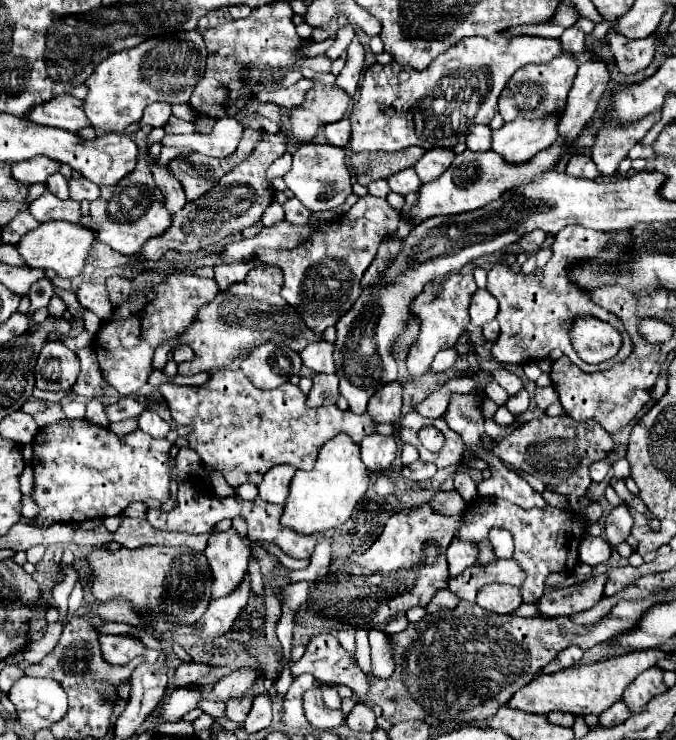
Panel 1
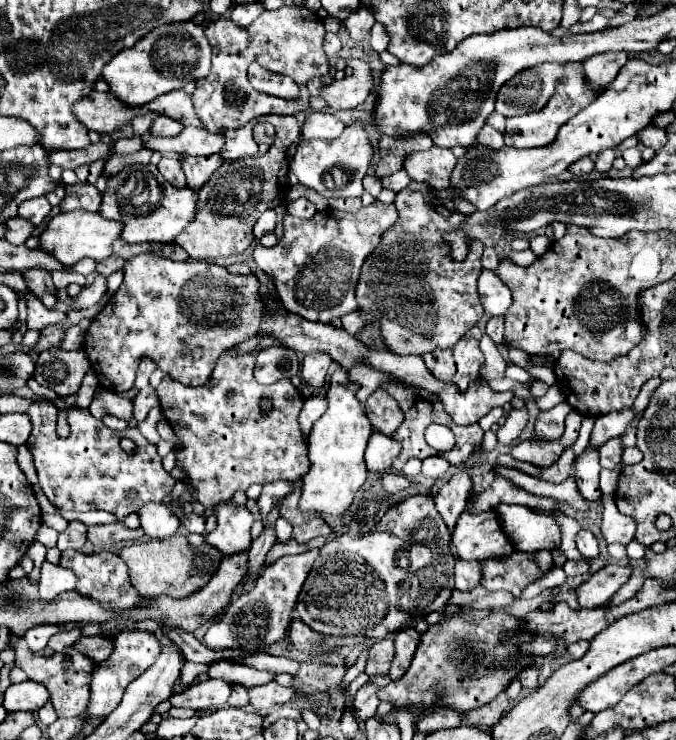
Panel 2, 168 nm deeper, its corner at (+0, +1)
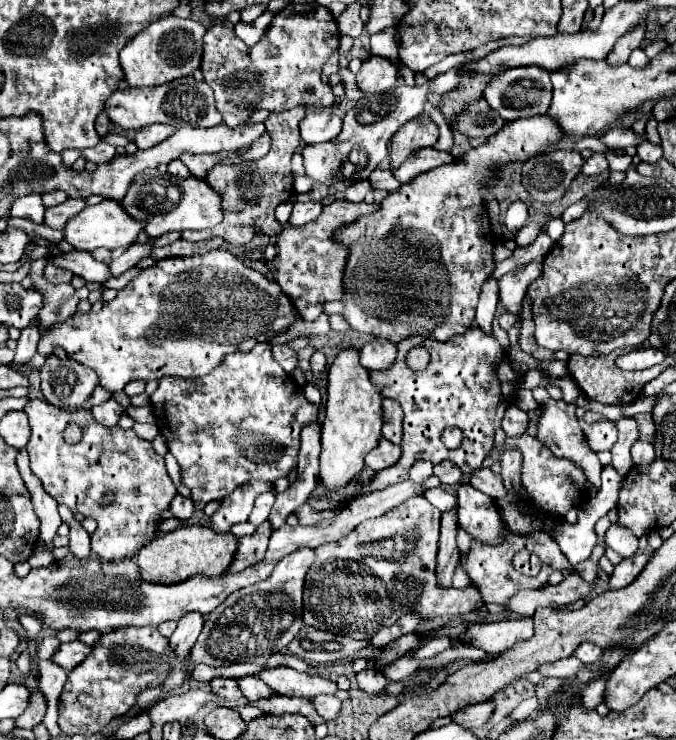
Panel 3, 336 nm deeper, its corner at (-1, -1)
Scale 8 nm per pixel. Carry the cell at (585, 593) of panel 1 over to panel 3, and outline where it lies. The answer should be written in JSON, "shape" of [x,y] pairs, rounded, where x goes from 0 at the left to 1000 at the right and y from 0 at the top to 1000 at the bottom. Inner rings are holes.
{"shape":[[[941,746],[932,754],[923,754],[914,765],[908,765],[908,773],[902,778],[899,795],[902,797],[914,797],[914,795],[923,795],[923,792],[935,789],[938,781],[953,770],[956,759],[959,759],[959,751],[950,749],[950,746]]]}

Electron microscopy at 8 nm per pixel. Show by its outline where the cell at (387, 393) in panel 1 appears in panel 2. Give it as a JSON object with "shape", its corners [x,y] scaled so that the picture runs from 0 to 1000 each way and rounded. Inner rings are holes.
{"shape":[[[567,524],[555,527],[555,532],[549,532],[549,538],[543,538],[540,551],[543,551],[543,562],[552,573],[552,578],[572,589],[578,589],[596,570],[596,554]]]}

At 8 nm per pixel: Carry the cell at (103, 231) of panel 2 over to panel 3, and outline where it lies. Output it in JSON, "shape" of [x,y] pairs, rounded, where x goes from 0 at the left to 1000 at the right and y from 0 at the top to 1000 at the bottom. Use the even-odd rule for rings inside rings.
{"shape":[[[154,270],[154,273],[142,276],[142,278],[124,281],[118,289],[107,292],[95,305],[95,319],[98,319],[98,327],[104,327],[112,338],[127,338],[127,341],[136,341],[142,335],[172,338],[178,332],[192,332],[195,327],[201,327],[210,308],[213,308],[213,300],[204,300],[204,297],[192,295],[180,284],[178,273]]]}

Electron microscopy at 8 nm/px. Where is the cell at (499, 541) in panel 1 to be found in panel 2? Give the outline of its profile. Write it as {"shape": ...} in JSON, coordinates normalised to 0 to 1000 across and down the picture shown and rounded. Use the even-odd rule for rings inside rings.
{"shape":[[[688,689],[679,697],[673,719],[670,719],[670,743],[685,757],[712,757],[712,754],[726,754],[726,751],[750,751],[762,741],[756,738],[756,730],[750,727],[732,689],[709,692],[709,695],[697,695]]]}

